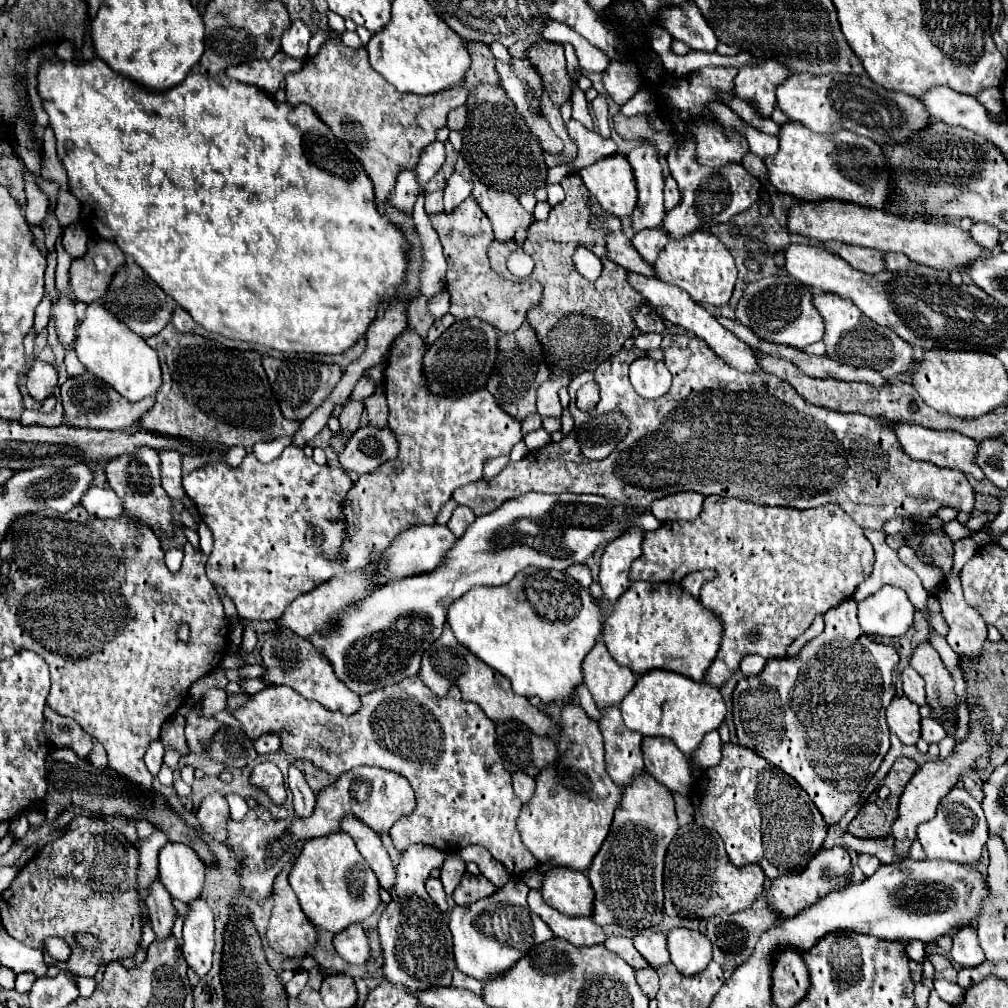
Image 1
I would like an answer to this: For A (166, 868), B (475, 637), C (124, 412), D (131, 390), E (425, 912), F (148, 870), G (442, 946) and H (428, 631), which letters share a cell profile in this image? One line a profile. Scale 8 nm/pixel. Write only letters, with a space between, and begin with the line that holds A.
A
B
C
D
E G
F
H

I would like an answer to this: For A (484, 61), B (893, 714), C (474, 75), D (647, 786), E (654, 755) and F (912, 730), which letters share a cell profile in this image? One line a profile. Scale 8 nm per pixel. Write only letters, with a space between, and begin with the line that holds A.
A C
B F
D
E

